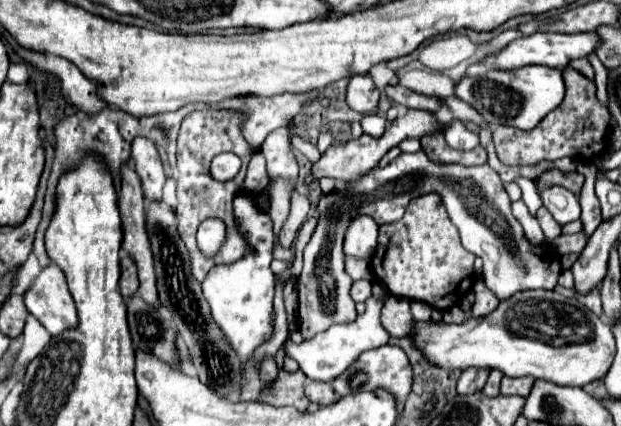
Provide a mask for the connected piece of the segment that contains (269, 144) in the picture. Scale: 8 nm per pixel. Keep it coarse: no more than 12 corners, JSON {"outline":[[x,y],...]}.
{"outline":[[289,129],[269,133],[261,145],[271,179],[297,179]]}

